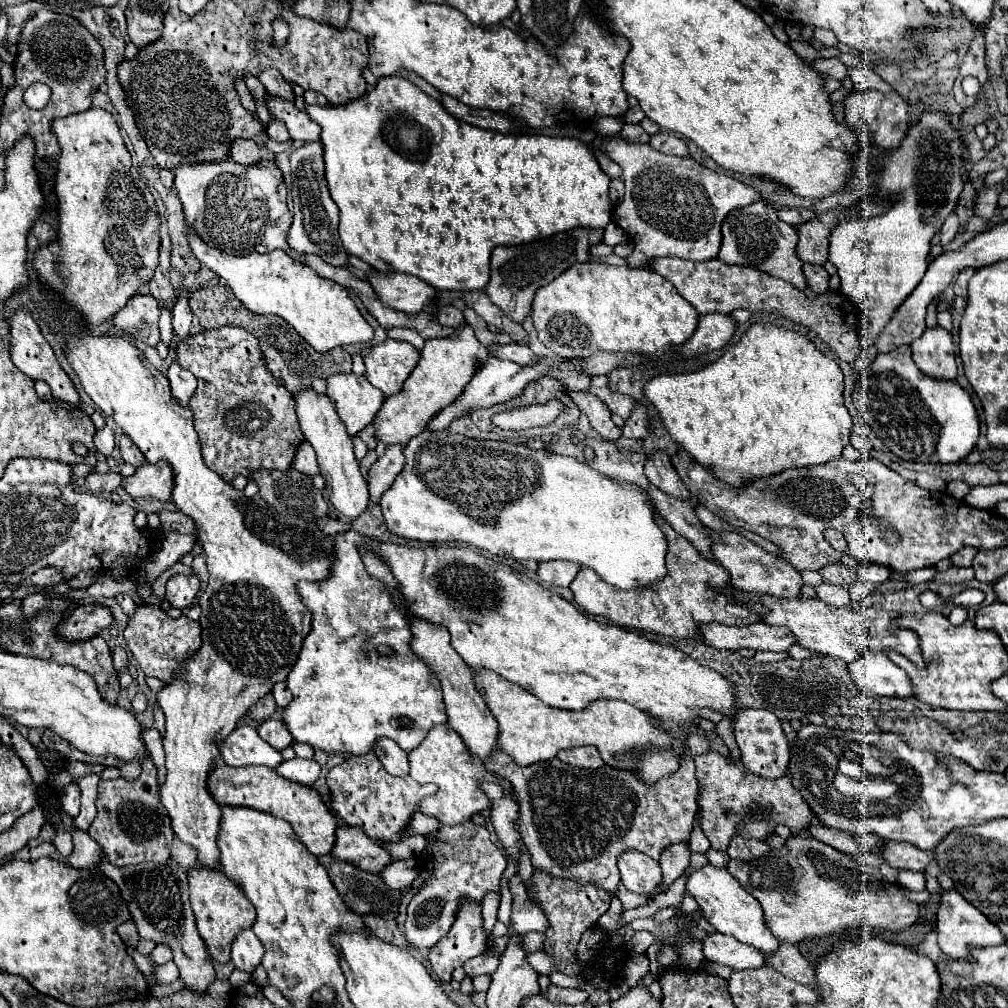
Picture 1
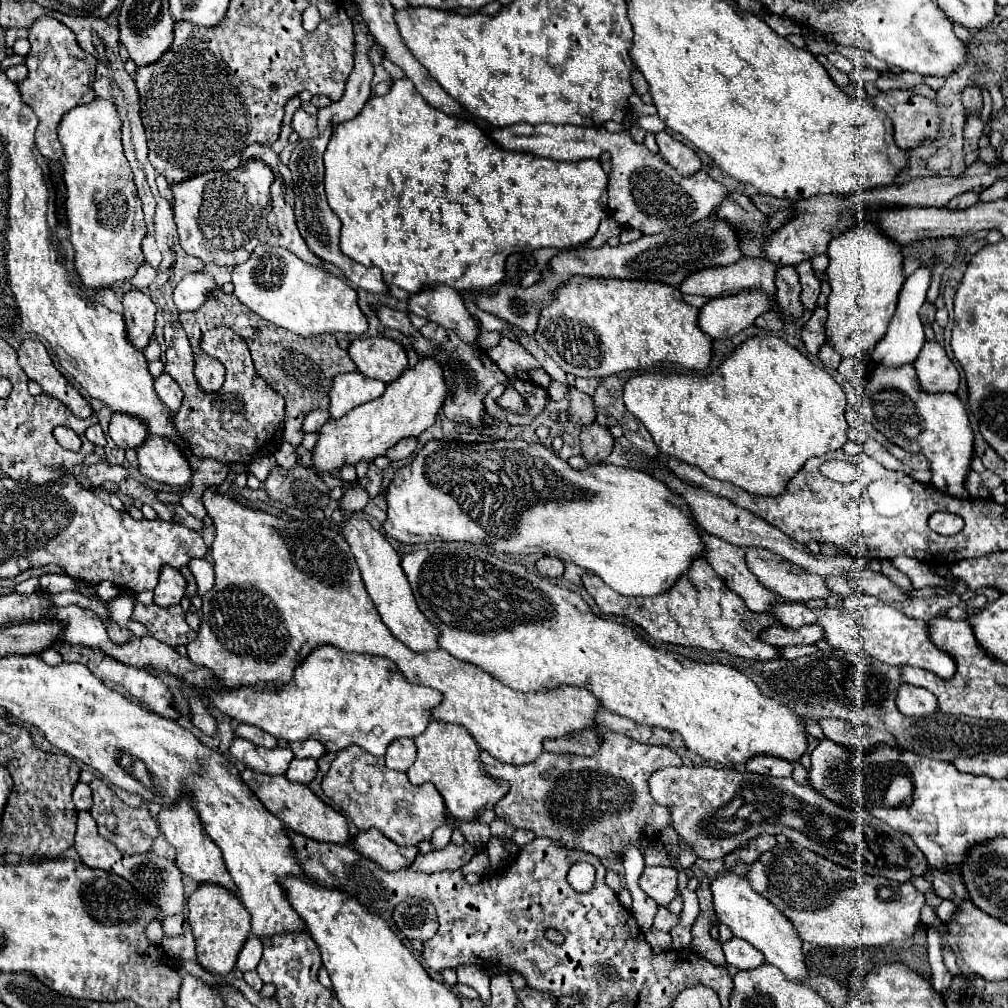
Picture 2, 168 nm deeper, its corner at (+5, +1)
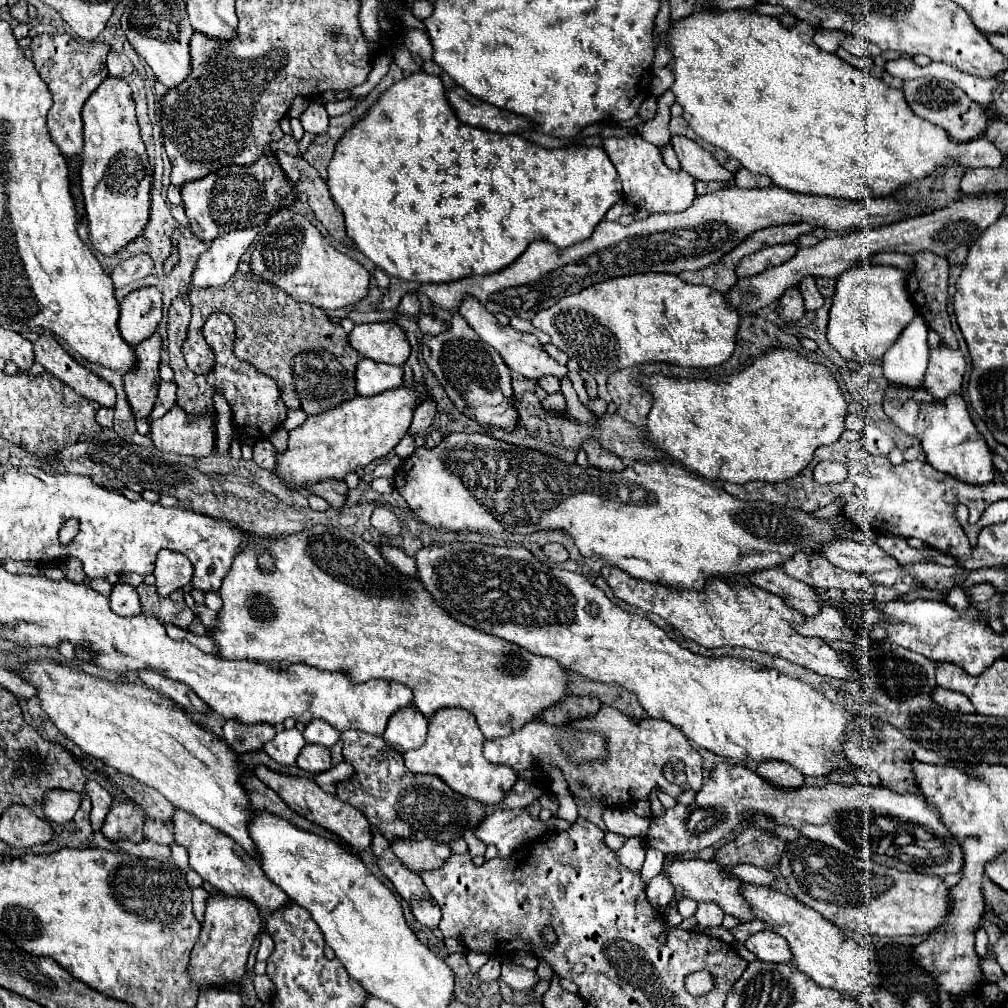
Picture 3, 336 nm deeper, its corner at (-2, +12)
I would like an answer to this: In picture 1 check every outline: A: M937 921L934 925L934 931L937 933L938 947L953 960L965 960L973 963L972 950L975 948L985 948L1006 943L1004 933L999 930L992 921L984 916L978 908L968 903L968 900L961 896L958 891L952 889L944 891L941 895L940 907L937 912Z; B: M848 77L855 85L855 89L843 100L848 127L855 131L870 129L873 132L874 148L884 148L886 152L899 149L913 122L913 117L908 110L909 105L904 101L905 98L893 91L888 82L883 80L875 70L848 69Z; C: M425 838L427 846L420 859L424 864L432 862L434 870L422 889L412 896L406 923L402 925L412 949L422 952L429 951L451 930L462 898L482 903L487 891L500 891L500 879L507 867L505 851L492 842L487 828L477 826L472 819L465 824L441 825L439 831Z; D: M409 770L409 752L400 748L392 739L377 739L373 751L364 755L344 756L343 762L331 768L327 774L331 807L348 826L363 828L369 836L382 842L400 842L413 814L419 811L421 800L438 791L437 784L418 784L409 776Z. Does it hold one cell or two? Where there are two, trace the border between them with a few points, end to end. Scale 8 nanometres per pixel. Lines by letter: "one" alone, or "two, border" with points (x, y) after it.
A: one
B: two, border (854, 90), (876, 89), (883, 93), (893, 91)
C: one
D: two, border (373, 750), (382, 766), (391, 775), (408, 775)

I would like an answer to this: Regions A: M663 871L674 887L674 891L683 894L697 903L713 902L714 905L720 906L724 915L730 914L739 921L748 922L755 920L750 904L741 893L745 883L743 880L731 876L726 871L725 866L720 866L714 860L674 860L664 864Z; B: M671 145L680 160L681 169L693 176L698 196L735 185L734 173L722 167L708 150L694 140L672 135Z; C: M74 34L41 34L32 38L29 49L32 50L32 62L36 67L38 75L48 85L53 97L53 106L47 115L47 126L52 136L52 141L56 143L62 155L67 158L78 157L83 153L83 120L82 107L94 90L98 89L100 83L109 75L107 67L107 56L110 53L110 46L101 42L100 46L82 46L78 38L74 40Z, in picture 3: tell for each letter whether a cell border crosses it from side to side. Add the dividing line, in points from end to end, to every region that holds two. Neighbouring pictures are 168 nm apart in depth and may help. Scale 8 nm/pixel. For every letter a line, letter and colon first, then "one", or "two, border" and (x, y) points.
A: one
B: two, border (694, 179), (715, 181), (725, 185)
C: one

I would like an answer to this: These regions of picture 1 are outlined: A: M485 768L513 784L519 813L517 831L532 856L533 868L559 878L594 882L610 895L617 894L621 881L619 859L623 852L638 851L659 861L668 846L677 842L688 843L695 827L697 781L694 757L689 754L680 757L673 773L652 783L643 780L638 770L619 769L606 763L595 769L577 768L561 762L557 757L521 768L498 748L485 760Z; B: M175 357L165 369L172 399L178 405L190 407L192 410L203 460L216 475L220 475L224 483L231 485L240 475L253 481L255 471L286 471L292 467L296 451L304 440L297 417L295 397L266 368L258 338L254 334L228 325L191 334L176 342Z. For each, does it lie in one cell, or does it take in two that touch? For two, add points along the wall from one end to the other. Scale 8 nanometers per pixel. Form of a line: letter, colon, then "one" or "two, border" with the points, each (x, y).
A: one
B: two, border (174, 359), (181, 367), (187, 369), (196, 380), (195, 390), (188, 400), (189, 406)

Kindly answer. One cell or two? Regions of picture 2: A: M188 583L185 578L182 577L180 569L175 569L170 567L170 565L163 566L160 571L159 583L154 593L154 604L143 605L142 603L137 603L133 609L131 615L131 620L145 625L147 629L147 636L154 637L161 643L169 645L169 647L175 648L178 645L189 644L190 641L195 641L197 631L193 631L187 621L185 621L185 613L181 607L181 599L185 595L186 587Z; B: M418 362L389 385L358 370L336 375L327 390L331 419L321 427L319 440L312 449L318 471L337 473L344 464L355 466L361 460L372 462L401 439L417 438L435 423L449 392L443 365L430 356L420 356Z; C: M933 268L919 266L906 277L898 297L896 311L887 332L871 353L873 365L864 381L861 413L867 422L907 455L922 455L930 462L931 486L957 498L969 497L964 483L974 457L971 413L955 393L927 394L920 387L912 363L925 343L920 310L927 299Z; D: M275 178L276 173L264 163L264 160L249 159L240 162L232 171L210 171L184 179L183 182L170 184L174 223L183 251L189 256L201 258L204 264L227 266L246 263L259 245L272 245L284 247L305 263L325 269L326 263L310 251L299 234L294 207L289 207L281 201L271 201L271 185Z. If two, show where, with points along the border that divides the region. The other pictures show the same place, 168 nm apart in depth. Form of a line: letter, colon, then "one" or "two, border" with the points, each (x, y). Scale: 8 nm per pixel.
A: two, border (154, 604), (156, 603), (163, 607), (179, 604)
B: two, border (386, 385), (379, 396), (358, 404), (337, 419), (331, 419)
C: two, border (911, 364), (906, 363), (892, 367), (878, 363), (873, 365)
D: one

